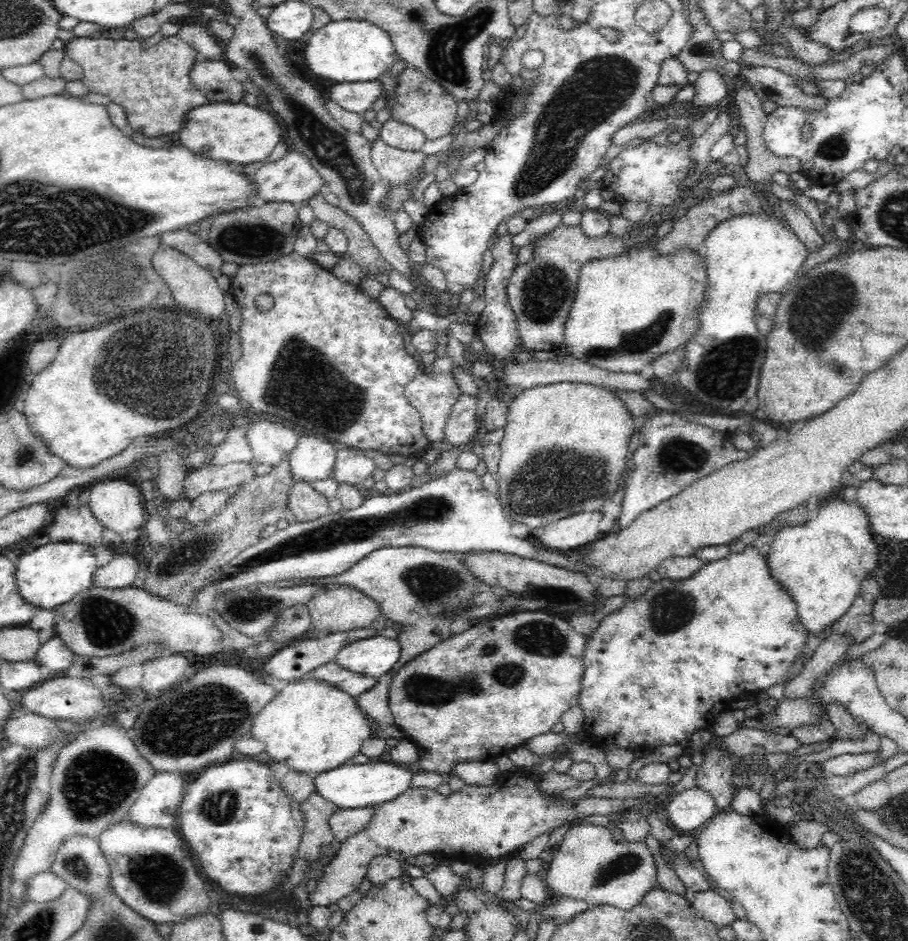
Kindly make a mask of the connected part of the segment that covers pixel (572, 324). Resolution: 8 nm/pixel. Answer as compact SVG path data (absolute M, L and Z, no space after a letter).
M638 246L638 249L629 253L622 253L616 257L604 257L599 260L592 260L585 264L579 272L577 282L577 291L574 300L569 304L568 315L565 316L564 324L564 347L570 353L570 357L588 363L590 366L597 366L608 372L621 372L622 374L630 374L630 372L638 373L646 364L657 359L658 356L668 355L669 352L678 351L688 343L688 340L700 330L700 304L704 302L704 292L708 288L708 280L706 278L704 257L697 256L692 249L680 247L674 253L660 253L656 248L646 246Z

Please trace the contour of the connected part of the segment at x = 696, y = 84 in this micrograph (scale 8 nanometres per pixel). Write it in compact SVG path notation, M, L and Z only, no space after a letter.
M719 70L700 72L691 86L694 89L694 97L689 101L689 104L698 106L698 109L702 109L702 111L715 108L730 92L725 75Z

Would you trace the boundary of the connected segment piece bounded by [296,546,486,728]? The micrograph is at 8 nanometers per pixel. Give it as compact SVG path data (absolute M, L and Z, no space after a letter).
M385 546L370 552L363 560L354 564L338 576L296 580L296 584L322 586L336 585L352 587L369 596L380 607L381 614L397 629L396 640L400 645L399 659L393 667L377 680L370 690L356 697L357 707L368 718L376 720L380 728L394 725L393 714L389 709L389 686L396 674L409 660L421 652L429 651L442 640L452 636L452 624L459 620L455 613L464 615L472 611L472 598L486 588L480 578L469 570L464 558L452 552L433 552L421 547Z

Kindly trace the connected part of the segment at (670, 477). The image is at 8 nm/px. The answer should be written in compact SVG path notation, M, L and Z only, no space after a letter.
M656 416L654 420L650 420L648 424L644 424L644 428L641 428L639 436L639 446L630 455L632 460L632 468L628 470L623 479L623 488L625 489L624 497L621 502L620 515L617 517L614 525L614 531L620 531L624 528L628 528L638 516L643 512L662 504L666 500L670 500L673 496L680 494L685 488L688 488L695 480L704 478L712 472L720 470L730 463L736 463L739 460L744 460L750 456L750 452L746 450L738 450L734 444L730 444L730 435L726 434L722 438L722 434L710 430L710 428L704 428L700 424L690 424L678 416Z

